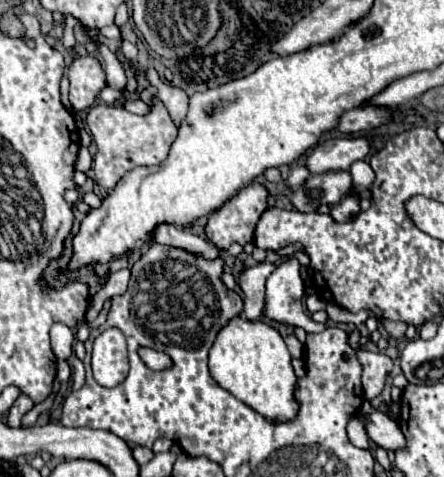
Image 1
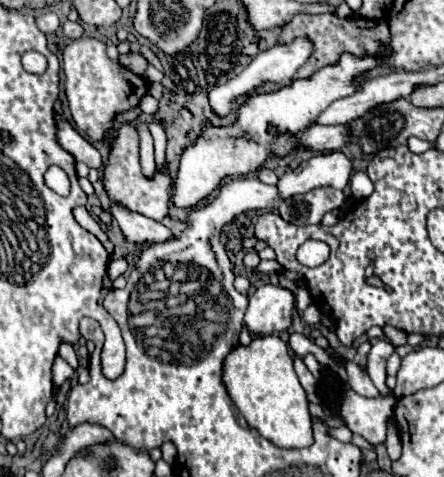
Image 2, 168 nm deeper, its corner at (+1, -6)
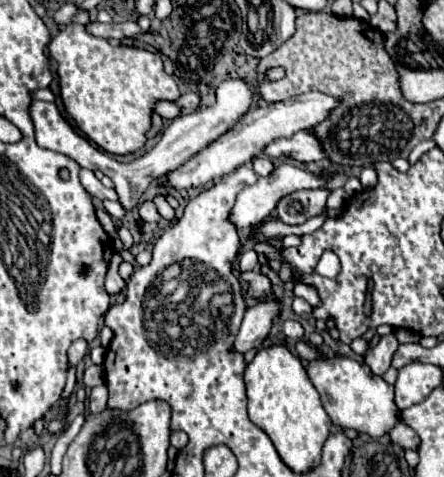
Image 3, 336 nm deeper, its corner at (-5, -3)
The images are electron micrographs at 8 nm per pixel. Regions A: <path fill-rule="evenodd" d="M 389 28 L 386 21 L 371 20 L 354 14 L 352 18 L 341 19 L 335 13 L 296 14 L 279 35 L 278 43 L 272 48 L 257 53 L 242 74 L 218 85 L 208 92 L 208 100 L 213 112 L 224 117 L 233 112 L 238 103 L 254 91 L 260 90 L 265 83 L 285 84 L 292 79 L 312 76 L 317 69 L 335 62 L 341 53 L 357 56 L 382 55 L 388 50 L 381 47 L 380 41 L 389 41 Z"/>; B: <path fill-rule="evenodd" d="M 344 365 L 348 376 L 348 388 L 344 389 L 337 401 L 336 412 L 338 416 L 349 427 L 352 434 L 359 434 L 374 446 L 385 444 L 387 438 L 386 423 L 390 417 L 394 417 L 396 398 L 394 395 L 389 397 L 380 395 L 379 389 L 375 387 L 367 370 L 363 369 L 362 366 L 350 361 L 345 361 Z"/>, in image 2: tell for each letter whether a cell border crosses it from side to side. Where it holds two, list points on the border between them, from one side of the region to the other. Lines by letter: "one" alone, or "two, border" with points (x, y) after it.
A: two, border (278, 43), (301, 35), (305, 35), (312, 42), (314, 49), (294, 72), (293, 78)
B: two, border (348, 388), (365, 397), (377, 397), (380, 395)

